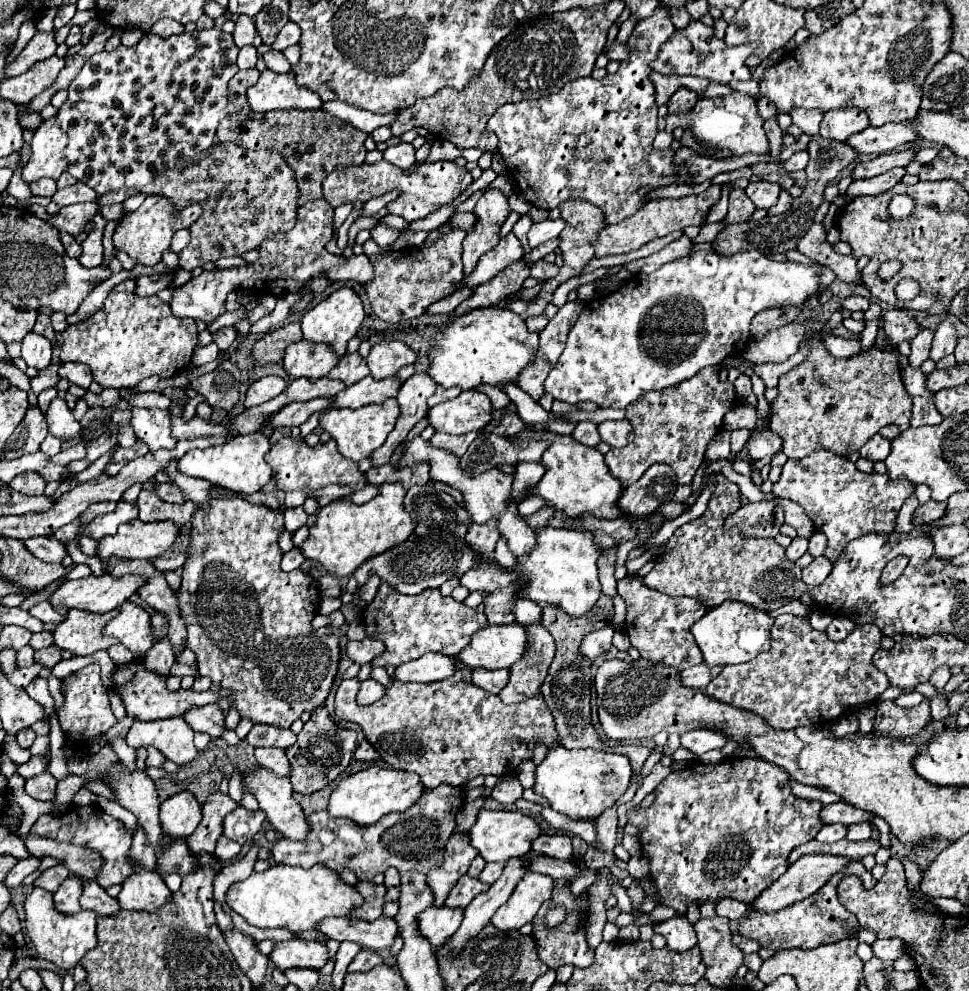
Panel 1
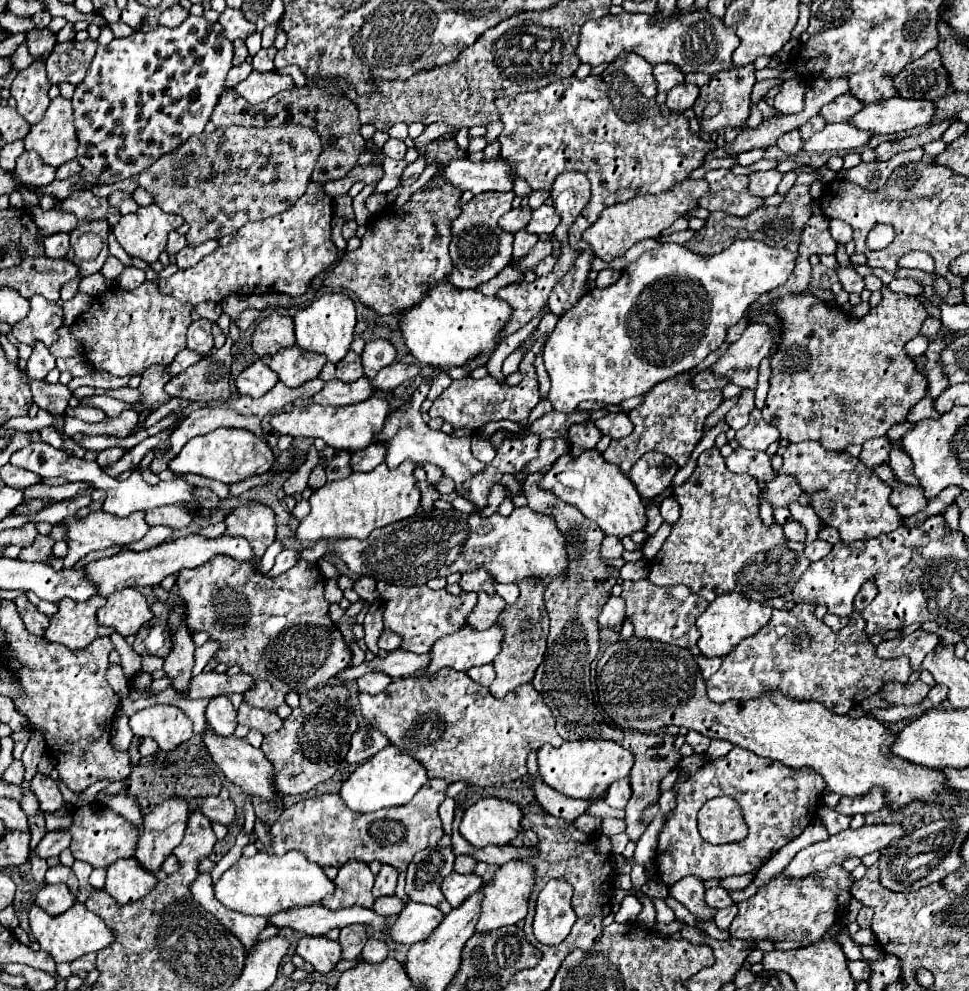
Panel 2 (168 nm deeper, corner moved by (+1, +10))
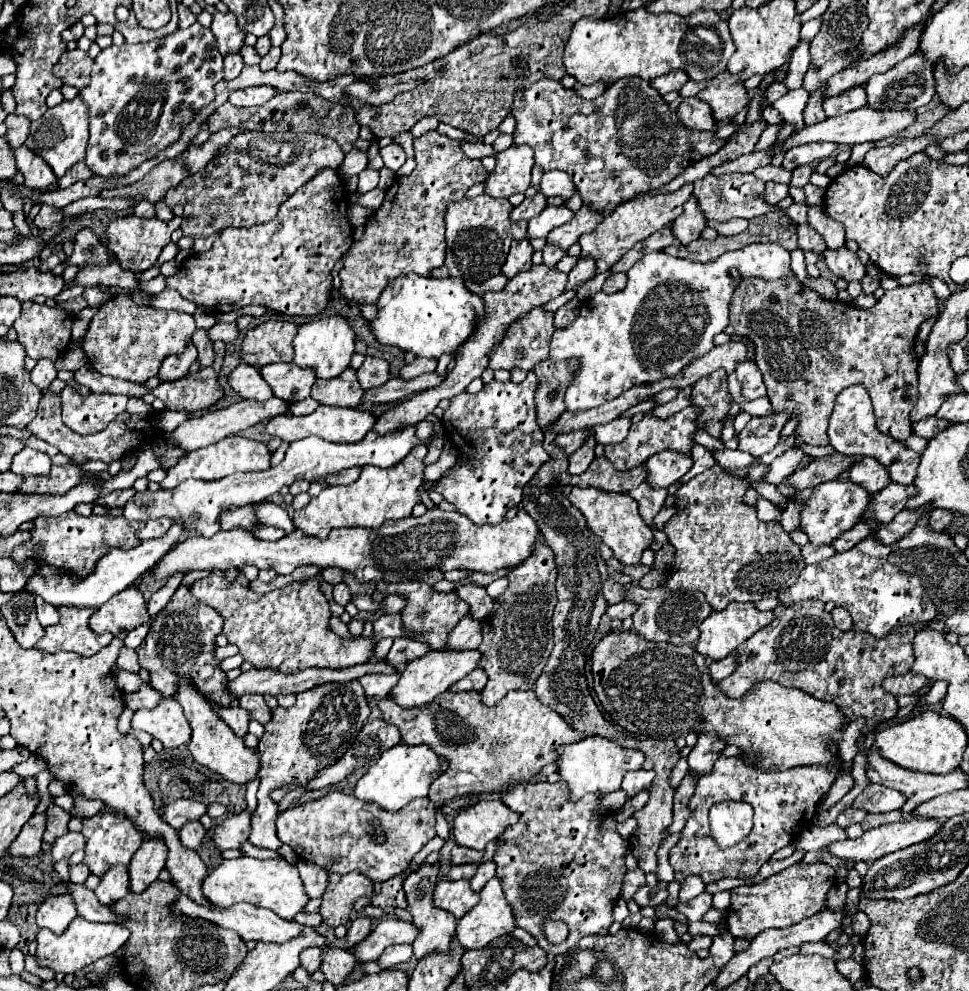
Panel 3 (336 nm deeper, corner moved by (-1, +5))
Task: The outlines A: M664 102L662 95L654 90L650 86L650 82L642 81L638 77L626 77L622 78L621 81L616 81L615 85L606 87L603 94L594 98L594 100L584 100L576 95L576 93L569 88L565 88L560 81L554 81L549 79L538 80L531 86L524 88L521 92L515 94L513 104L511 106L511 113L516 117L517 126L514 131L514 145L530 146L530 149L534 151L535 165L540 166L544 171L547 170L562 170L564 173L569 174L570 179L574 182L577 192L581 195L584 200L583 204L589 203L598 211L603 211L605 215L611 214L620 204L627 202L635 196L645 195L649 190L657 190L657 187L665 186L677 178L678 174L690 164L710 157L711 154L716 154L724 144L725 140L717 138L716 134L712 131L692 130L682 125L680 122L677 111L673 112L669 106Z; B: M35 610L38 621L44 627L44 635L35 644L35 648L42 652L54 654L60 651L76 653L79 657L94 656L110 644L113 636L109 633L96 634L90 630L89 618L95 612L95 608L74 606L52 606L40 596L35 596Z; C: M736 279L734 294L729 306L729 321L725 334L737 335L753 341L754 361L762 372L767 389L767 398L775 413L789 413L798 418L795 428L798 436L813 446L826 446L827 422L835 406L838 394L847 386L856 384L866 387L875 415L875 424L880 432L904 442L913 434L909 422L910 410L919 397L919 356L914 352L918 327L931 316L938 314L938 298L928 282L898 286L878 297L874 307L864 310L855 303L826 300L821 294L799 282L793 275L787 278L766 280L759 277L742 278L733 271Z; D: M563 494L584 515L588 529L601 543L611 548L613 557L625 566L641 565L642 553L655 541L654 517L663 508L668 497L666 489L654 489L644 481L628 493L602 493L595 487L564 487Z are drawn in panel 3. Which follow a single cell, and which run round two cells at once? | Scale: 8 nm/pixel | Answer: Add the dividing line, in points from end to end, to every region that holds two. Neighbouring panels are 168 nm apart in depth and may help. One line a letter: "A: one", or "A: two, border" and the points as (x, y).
A: one
B: two, border (57, 607), (58, 620), (44, 627)
C: one
D: two, border (627, 493), (636, 501), (638, 506), (637, 512), (640, 517), (652, 529)

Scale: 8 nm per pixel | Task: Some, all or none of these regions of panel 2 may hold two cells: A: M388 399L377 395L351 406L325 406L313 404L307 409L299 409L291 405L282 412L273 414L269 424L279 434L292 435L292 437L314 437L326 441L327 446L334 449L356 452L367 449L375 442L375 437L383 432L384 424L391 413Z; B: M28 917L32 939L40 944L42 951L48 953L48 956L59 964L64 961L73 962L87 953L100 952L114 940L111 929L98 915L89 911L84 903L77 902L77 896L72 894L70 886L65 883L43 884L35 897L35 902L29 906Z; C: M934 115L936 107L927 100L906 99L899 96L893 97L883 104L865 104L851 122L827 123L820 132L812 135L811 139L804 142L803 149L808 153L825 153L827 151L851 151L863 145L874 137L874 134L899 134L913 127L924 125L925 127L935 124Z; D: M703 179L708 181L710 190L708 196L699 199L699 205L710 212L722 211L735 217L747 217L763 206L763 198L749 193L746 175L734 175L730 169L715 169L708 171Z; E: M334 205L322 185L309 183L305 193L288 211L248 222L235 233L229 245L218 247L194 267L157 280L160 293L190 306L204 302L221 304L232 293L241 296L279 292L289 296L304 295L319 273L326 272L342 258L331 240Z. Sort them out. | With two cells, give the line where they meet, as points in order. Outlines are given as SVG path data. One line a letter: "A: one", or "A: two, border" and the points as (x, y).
A: one
B: two, border (35, 902), (51, 915), (59, 914), (76, 902)
C: two, border (851, 122), (861, 128), (870, 129), (874, 133)
D: one
E: one

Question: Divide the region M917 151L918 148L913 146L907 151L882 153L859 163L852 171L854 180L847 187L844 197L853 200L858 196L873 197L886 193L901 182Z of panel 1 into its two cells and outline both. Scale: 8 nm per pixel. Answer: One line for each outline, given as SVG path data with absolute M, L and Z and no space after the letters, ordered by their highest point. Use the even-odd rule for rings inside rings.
M913 146L907 149L907 151L899 151L898 153L887 152L873 157L873 159L867 159L867 161L859 163L855 169L853 169L853 179L869 179L896 167L907 168L907 165L909 165L917 155L917 151L918 148Z
M896 167L881 175L876 175L876 177L853 180L851 185L847 187L844 197L849 197L849 199L853 200L854 197L858 196L873 197L886 193L897 185L897 183L901 182L906 173L906 168Z

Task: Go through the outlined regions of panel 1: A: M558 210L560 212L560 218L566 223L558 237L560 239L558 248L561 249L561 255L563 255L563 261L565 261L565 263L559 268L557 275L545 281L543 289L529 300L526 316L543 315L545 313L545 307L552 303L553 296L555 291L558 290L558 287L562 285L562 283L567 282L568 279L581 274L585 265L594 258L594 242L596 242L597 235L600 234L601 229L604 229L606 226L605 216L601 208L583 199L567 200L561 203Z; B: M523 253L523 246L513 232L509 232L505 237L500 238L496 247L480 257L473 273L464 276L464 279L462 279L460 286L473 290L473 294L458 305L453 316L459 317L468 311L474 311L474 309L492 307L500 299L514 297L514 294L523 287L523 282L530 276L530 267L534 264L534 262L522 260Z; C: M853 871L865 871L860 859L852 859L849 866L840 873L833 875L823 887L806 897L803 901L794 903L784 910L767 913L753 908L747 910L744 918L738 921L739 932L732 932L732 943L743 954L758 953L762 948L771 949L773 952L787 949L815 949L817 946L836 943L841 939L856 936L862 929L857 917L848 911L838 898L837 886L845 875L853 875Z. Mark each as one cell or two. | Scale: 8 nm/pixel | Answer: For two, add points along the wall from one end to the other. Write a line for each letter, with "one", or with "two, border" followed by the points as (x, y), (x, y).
A: one
B: two, border (521, 260), (516, 260), (502, 270), (499, 270), (473, 290)
C: two, border (737, 933), (755, 940), (761, 948)

